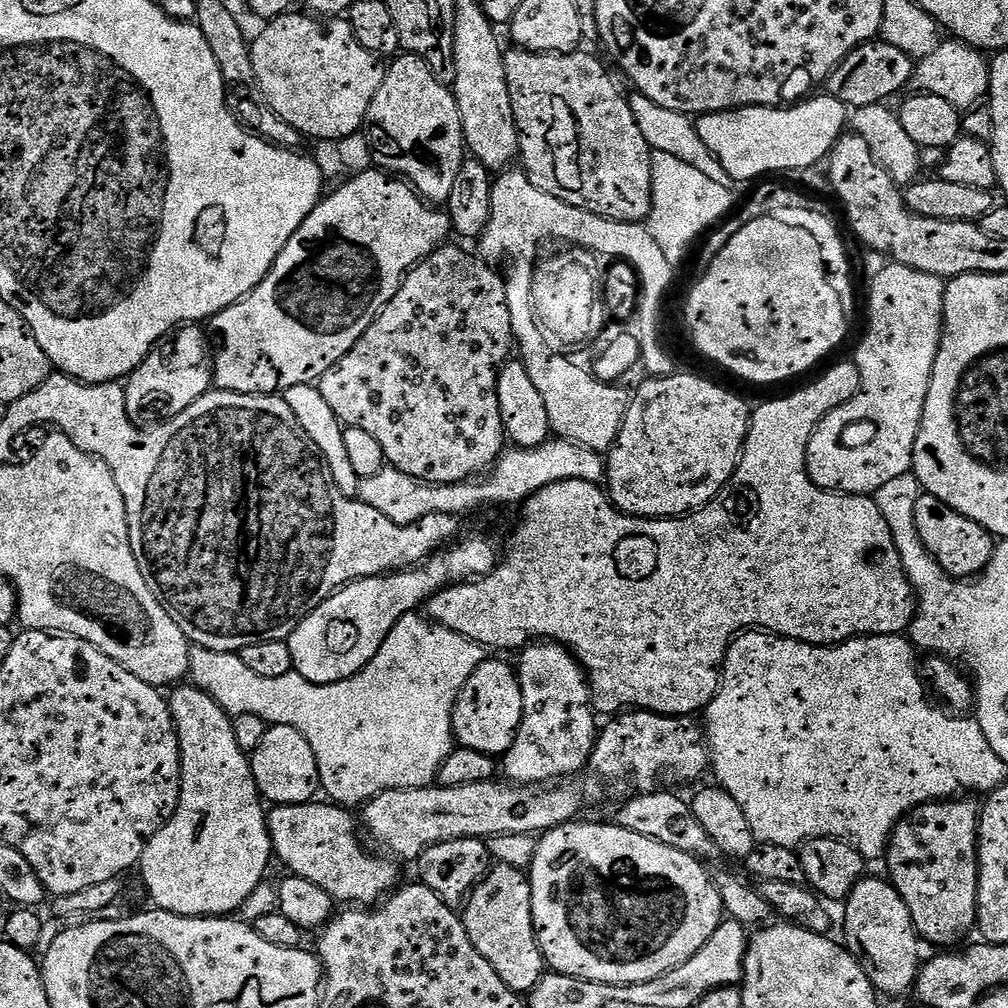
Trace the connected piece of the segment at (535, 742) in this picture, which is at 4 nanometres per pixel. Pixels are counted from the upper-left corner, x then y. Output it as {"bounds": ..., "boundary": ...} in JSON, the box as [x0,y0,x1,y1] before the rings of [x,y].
{"bounds":[502,642,598,786],"boundary":[[[533,642],[519,656],[520,664],[515,665],[515,670],[522,686],[522,722],[516,732],[514,746],[510,746],[502,758],[502,772],[517,786],[548,786],[575,777],[572,776],[575,772],[583,773],[588,767],[598,735],[598,713],[592,706],[588,673],[569,649],[555,642]]]}

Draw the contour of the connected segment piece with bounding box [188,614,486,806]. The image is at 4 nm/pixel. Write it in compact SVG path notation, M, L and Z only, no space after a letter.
M420 614L404 616L390 630L386 642L374 658L356 676L333 684L315 684L294 670L282 678L262 678L254 674L235 652L215 652L209 648L193 647L188 676L222 710L235 718L242 714L258 714L269 726L290 726L310 742L320 771L320 786L331 803L341 806L363 805L378 794L390 790L427 788L433 783L442 762L452 753L452 711L462 686L482 666L486 659L484 645L433 622Z

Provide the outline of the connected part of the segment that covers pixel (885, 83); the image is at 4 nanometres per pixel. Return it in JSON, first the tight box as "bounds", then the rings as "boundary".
{"bounds":[826,38,914,110],"boundary":[[[877,38],[858,46],[851,54],[833,70],[826,81],[827,95],[838,98],[849,109],[855,110],[860,107],[874,106],[891,101],[891,96],[896,96],[904,87],[908,88],[912,83],[914,62],[898,46],[890,46],[882,38]]]}

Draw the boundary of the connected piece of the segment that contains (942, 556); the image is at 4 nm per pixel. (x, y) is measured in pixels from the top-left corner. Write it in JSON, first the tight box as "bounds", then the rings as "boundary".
{"bounds":[914,494,997,578],"boundary":[[[921,494],[918,498],[914,506],[914,522],[918,538],[926,546],[926,550],[936,559],[938,566],[942,566],[942,570],[946,570],[946,574],[953,578],[979,576],[996,553],[997,541],[992,533],[933,496]]]}

